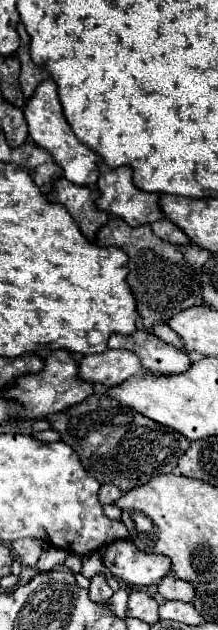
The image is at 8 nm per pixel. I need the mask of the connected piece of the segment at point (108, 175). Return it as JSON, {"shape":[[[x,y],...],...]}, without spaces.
{"shape":[[[106,169],[98,179],[100,197],[96,207],[124,219],[130,227],[160,221],[164,215],[158,205],[158,193],[146,193],[134,187],[132,169]]]}

